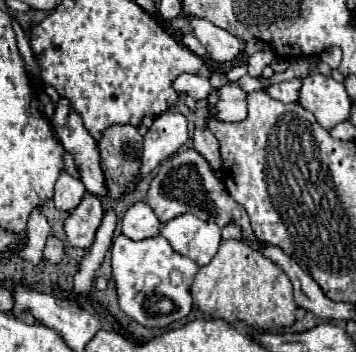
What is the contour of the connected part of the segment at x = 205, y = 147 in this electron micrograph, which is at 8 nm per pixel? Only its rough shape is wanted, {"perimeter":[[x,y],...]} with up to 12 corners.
{"perimeter":[[197,129],[193,147],[213,169],[221,169],[219,143],[207,129]]}

